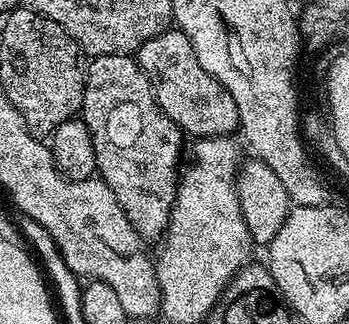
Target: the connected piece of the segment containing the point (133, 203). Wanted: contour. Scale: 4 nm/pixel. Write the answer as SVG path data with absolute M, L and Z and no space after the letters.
M98 56L91 63L86 68L82 118L90 130L90 138L94 138L99 179L104 180L110 190L114 190L118 206L122 206L126 218L141 241L159 241L168 230L172 204L176 200L178 169L181 167L180 151L184 148L184 140L186 141L185 133L181 132L179 126L158 106L154 90L150 86L150 78L146 78L146 74L132 56Z

